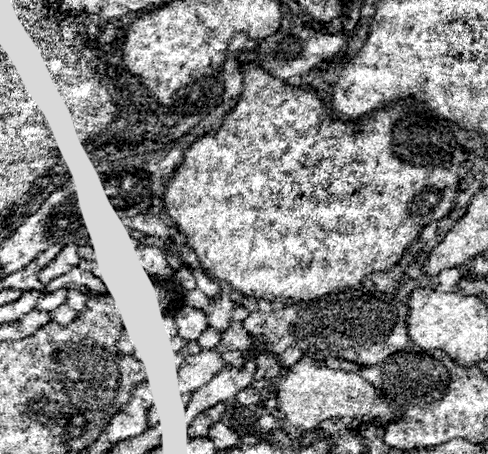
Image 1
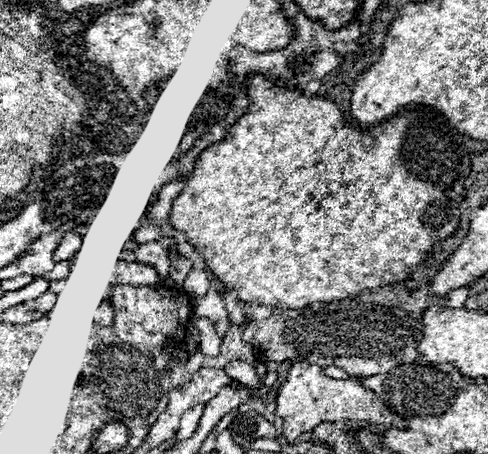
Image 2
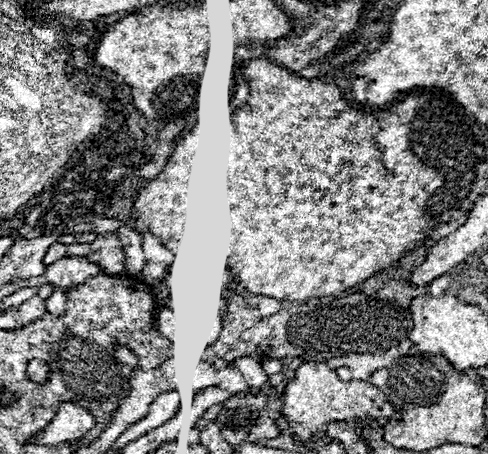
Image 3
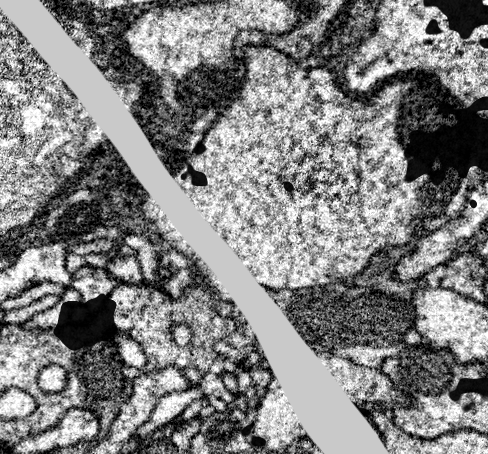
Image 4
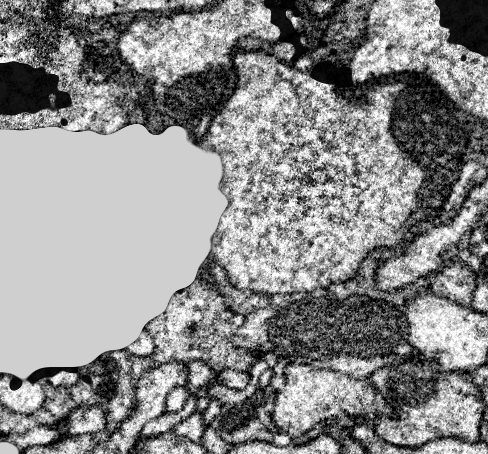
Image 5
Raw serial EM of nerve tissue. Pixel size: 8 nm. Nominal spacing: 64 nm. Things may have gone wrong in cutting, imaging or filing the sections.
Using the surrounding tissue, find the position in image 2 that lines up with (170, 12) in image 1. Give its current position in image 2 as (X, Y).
(134, 11)

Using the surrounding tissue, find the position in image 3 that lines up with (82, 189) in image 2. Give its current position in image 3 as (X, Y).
(80, 198)

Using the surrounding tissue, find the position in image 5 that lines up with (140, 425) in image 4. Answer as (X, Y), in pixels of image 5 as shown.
(147, 420)

